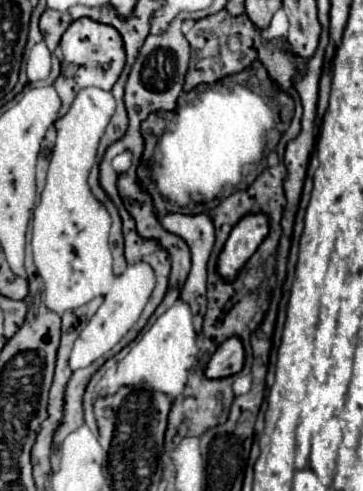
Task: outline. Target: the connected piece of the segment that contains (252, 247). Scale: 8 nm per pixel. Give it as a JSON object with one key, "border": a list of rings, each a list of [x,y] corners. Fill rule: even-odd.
{"border":[[[250,214],[244,216],[232,230],[224,250],[218,258],[216,270],[224,274],[224,278],[238,278],[244,270],[246,262],[258,250],[258,246],[268,236],[268,216],[266,214]]]}

